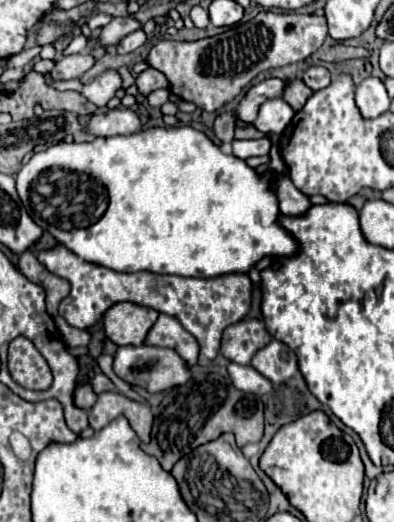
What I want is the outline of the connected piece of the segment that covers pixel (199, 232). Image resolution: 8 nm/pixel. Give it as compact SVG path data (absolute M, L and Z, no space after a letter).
M170 126L170 128L150 128L138 134L130 136L108 136L108 138L94 138L92 142L70 142L70 144L56 144L50 146L38 154L34 154L18 172L16 176L16 190L26 206L28 214L32 220L46 228L56 240L60 240L68 250L78 254L80 258L118 270L118 272L138 272L138 270L148 270L154 274L178 274L186 278L216 278L224 274L240 274L240 272L250 272L256 262L262 258L290 258L296 256L300 250L298 240L280 226L278 216L278 196L276 190L272 188L272 182L276 176L282 176L286 170L286 164L282 162L282 156L272 150L270 154L270 166L264 174L258 174L254 168L250 168L244 160L236 158L234 154L224 154L220 146L216 146L204 132L194 130L192 126Z

